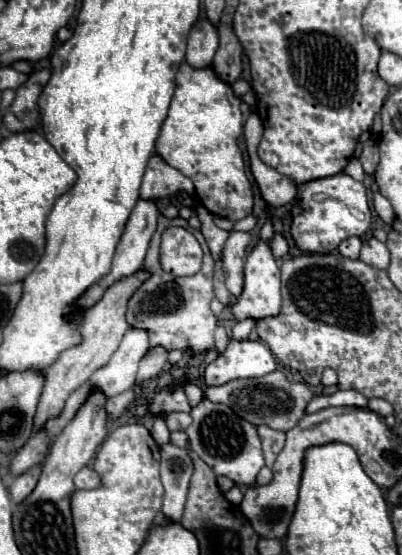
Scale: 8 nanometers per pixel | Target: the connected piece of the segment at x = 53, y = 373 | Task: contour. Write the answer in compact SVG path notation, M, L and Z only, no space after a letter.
M140 269L134 275L128 275L128 277L118 279L114 285L110 285L106 289L106 293L102 295L102 299L98 303L94 303L90 309L86 309L84 319L82 319L82 325L80 325L80 333L84 337L82 345L80 347L72 347L68 351L62 351L60 359L52 367L48 367L48 371L44 373L44 389L42 389L40 403L38 403L38 409L36 409L36 415L34 415L34 429L36 431L42 431L46 427L46 421L58 417L62 413L62 409L64 409L66 399L80 385L84 385L92 377L92 373L96 369L104 367L110 361L110 357L116 353L116 349L118 349L124 333L130 329L130 325L126 321L128 301L134 295L134 291L146 279L150 279L150 273L146 269Z

